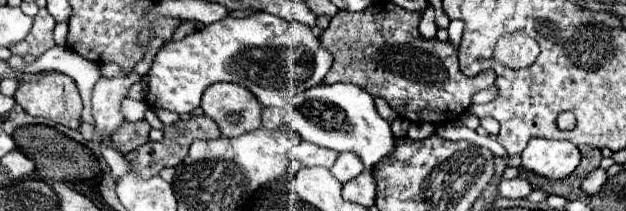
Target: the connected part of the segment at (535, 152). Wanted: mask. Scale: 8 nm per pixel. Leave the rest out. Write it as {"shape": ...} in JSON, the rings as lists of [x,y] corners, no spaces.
{"shape":[[[533,139],[521,153],[523,167],[547,179],[565,179],[579,165],[581,153],[569,141]]]}

